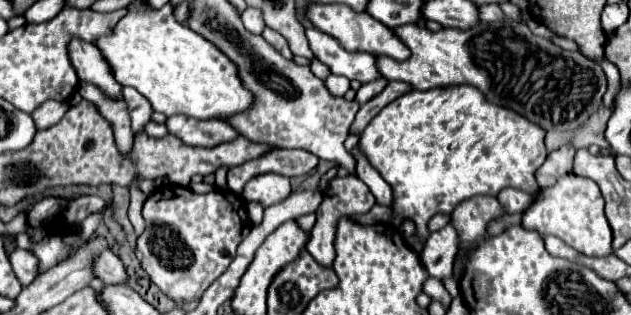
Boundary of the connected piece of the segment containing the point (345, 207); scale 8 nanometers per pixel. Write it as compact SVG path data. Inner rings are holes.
M346 176L346 178L332 178L328 184L328 190L324 192L324 200L320 204L320 208L316 210L318 220L312 228L312 238L306 246L306 250L314 256L314 260L318 264L322 264L324 268L330 268L334 262L334 254L326 254L326 240L334 240L334 228L336 228L336 220L340 216L356 216L356 214L366 214L372 210L372 206L376 204L370 188L366 188L366 184L362 180L358 180L356 176Z

